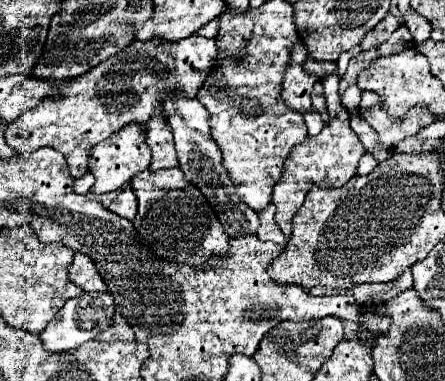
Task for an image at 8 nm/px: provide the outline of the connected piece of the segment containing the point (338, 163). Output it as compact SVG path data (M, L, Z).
M336 73L328 75L322 81L328 123L316 137L306 137L302 143L294 145L294 149L284 161L284 175L274 185L274 195L272 195L272 203L276 205L274 221L288 239L292 235L292 217L302 207L312 185L322 189L330 189L330 187L334 189L334 187L346 185L352 177L358 175L358 161L364 155L364 145L360 143L358 135L350 129L350 113L340 105L338 83L340 83L340 77Z

